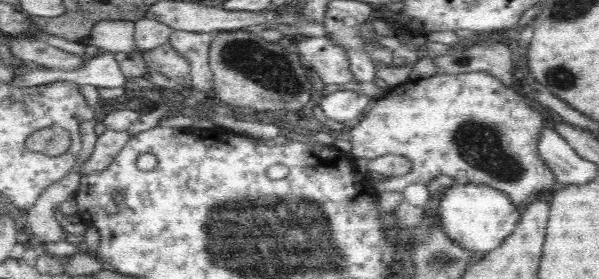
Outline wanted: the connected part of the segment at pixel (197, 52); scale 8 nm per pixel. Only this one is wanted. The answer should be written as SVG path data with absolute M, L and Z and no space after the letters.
M174 30L168 39L169 44L179 55L190 63L192 87L197 91L205 91L208 96L214 89L214 77L209 67L209 45L214 39L214 32L186 32Z

